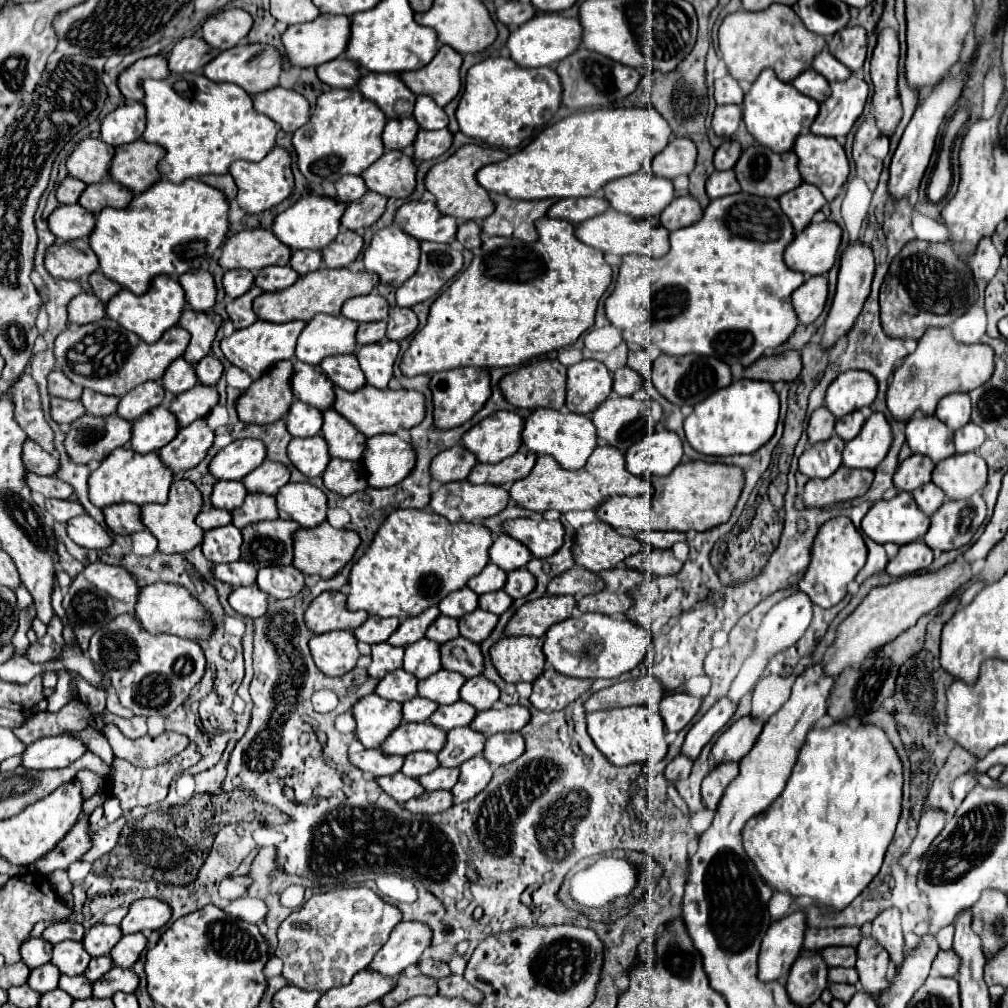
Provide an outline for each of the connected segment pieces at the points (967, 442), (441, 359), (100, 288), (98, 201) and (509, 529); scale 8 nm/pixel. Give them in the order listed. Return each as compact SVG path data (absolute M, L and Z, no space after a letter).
M968 422L968 426L962 426L960 430L954 432L954 446L958 454L976 452L984 440L986 440L984 430L972 422Z
M544 216L536 222L536 228L540 234L536 242L504 236L492 236L482 242L474 252L472 264L430 306L426 326L416 332L402 356L402 374L434 374L458 366L520 366L530 358L574 344L582 332L594 326L598 302L612 282L612 268L604 260L604 254L580 242L570 222Z
M96 270L96 272L90 276L90 284L92 284L94 294L96 294L104 304L106 304L112 296L116 296L116 294L122 290L120 284L108 280L100 270Z
M106 180L106 182L100 182L100 184L90 184L82 196L80 196L80 206L84 206L88 212L92 214L100 214L102 208L124 208L128 206L128 202L132 200L132 192L118 184L116 180Z
M518 518L508 520L504 524L506 534L518 538L534 558L548 558L564 544L564 526L560 520L532 520L532 518Z

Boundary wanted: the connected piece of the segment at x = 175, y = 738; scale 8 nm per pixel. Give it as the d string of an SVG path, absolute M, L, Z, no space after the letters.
M105 724L103 735L108 740L115 756L140 768L154 768L158 764L168 762L172 756L182 752L190 742L186 736L174 734L174 732L164 732L156 738L142 736L132 742L124 738L114 724Z

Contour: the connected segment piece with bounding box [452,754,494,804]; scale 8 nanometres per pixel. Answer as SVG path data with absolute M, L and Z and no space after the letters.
M482 754L466 760L460 766L460 780L452 788L454 802L460 804L460 802L466 802L466 800L474 798L476 794L480 794L492 780L492 774L494 774L494 770L490 770L490 764L482 758Z

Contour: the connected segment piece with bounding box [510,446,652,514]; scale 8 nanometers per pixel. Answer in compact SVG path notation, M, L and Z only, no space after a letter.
M598 446L584 468L580 470L564 470L552 456L540 456L532 468L532 472L524 480L516 480L510 488L512 500L528 510L546 512L556 510L566 514L570 510L596 510L610 496L642 496L652 494L652 484L646 478L634 476L626 470L624 454L614 446Z

